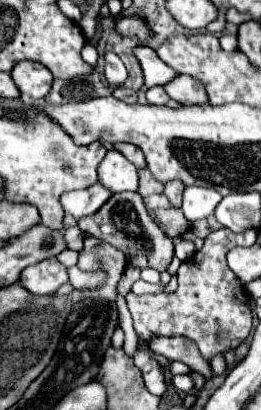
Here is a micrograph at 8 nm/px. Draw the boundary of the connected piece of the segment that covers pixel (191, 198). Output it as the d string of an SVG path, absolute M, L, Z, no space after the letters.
M191 186L191 188L185 188L185 192L183 192L181 210L183 210L185 218L193 224L197 220L209 218L219 202L221 202L221 194L219 192L215 192L211 188Z

